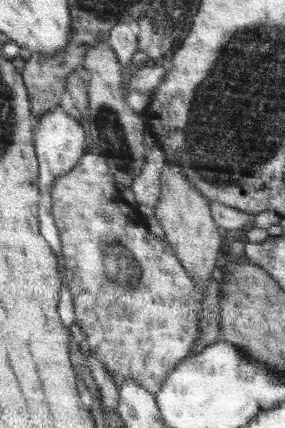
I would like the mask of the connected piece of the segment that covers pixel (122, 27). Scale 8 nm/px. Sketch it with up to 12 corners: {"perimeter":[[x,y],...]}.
{"perimeter":[[136,21],[119,22],[107,39],[118,53],[125,73],[135,70],[131,57],[137,49]]}

